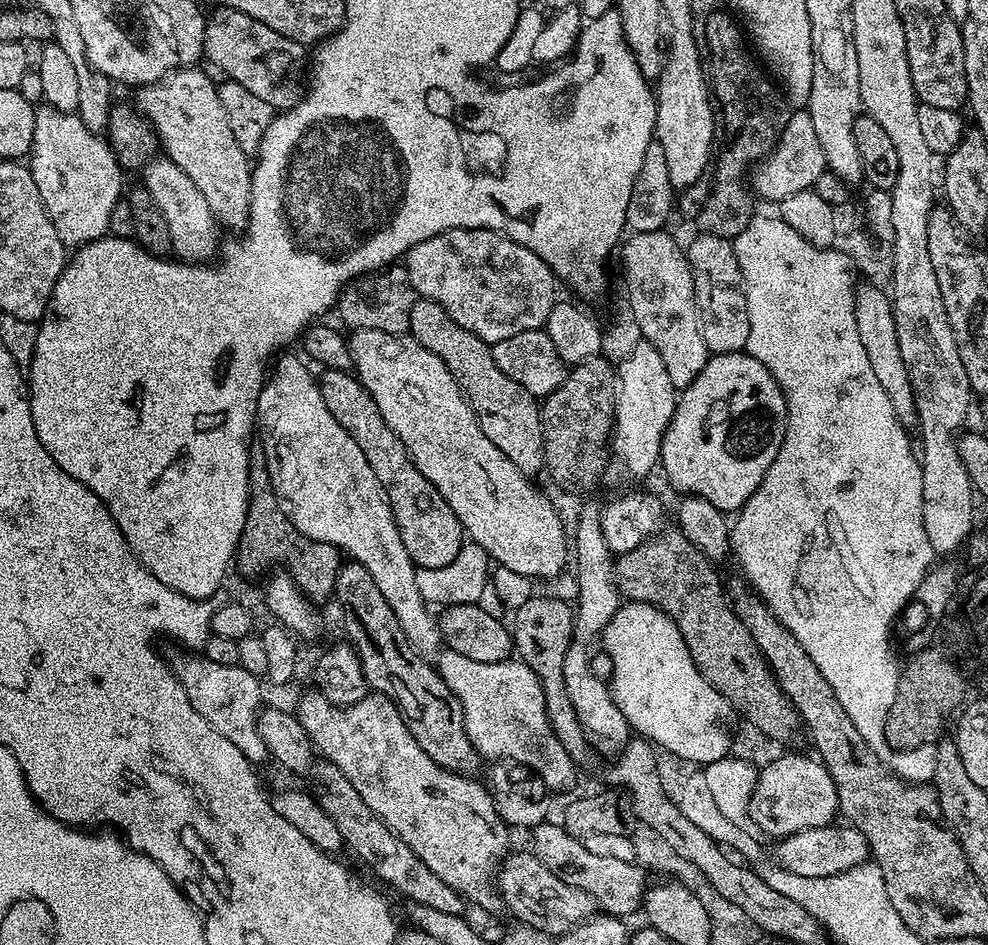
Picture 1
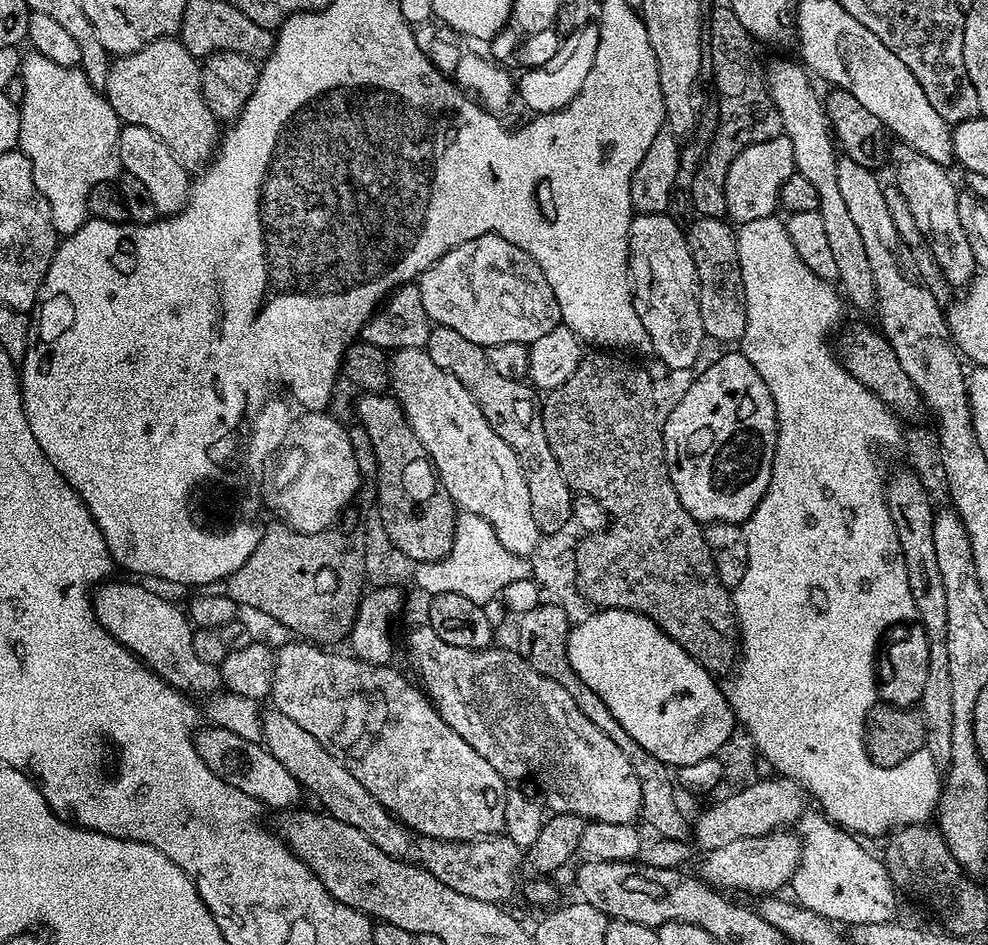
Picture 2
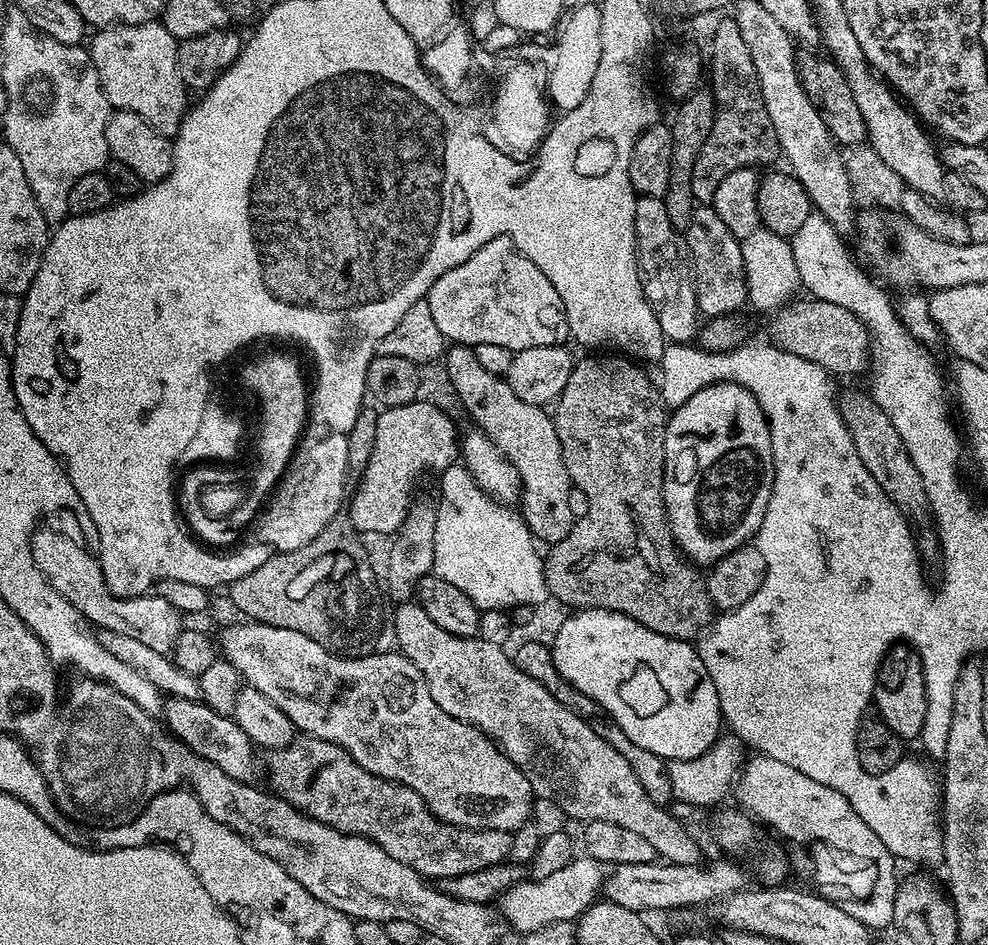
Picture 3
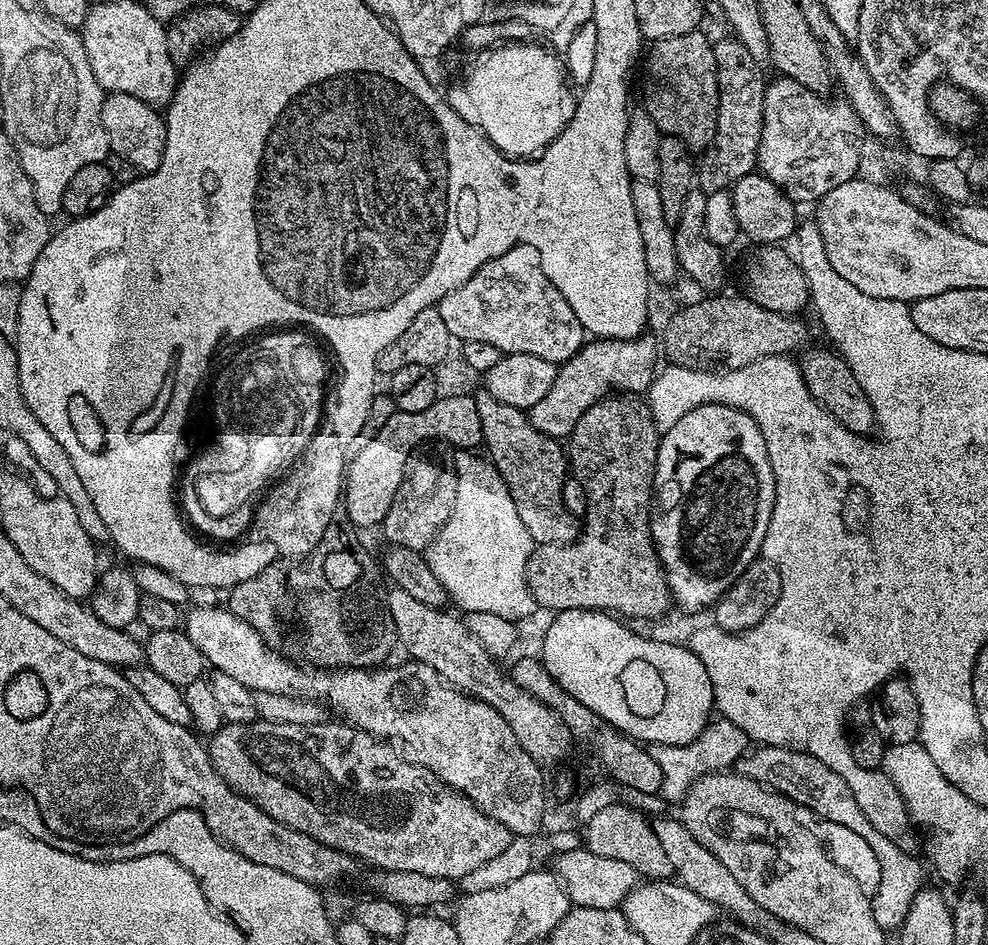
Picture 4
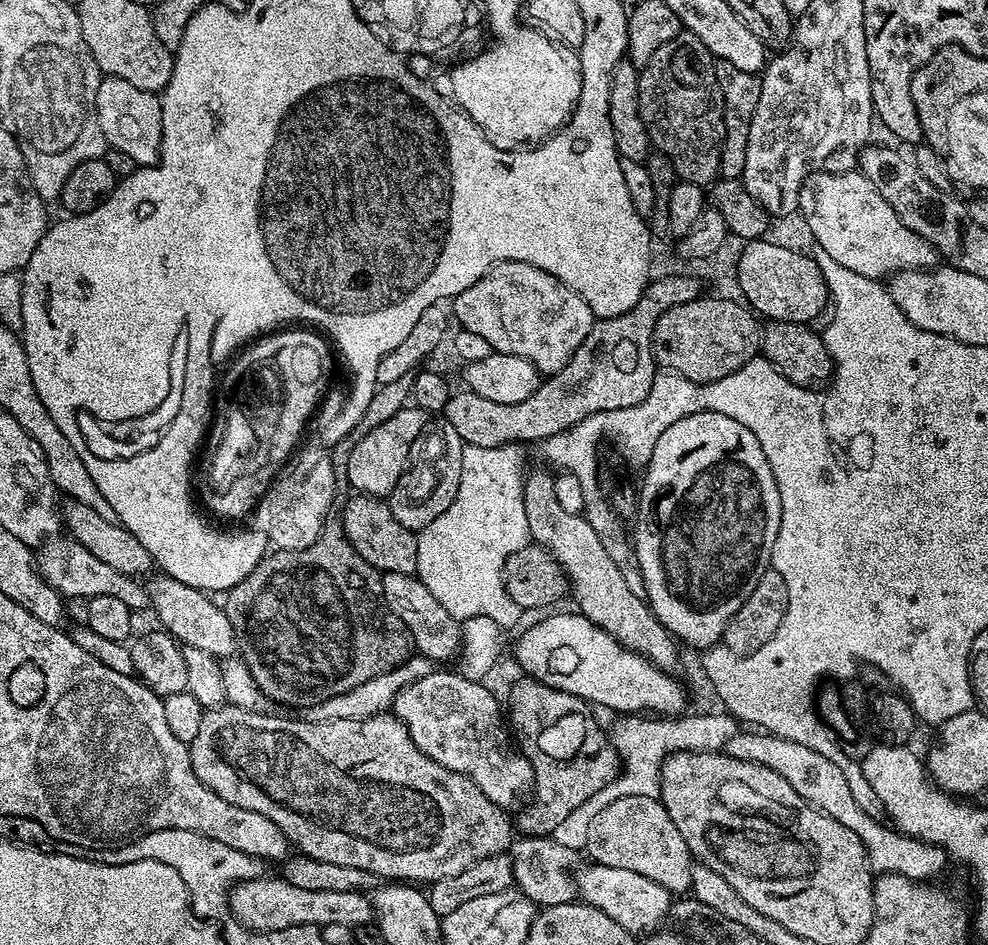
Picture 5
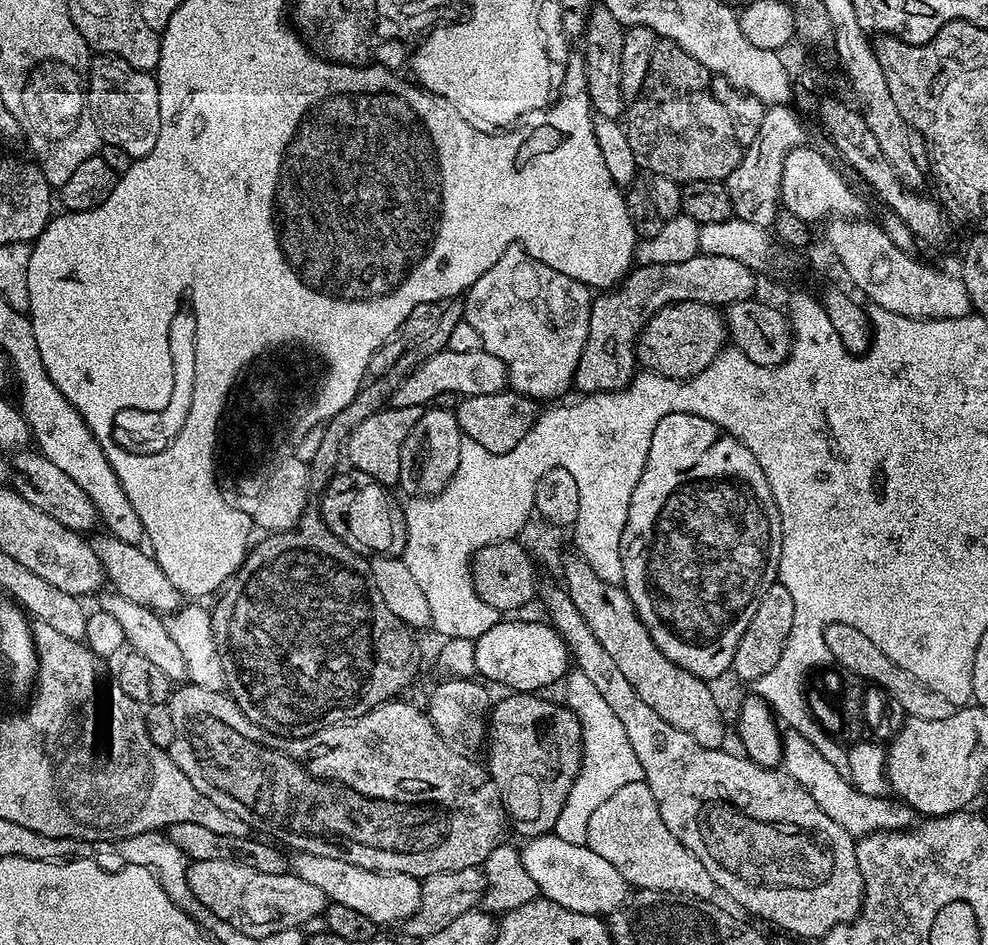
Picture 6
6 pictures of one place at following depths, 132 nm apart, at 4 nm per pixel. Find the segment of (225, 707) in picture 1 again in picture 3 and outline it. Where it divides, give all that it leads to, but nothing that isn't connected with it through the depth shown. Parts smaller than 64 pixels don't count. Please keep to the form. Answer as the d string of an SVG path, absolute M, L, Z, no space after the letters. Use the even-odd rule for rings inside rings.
M68 514L65 520L53 524L41 523L32 534L32 557L38 570L78 610L89 625L105 632L126 634L138 638L138 642L165 654L171 653L182 631L182 616L174 606L157 594L136 596L133 600L119 600L104 581L99 559L94 555L84 539L75 516ZM88 547L88 548L87 548Z

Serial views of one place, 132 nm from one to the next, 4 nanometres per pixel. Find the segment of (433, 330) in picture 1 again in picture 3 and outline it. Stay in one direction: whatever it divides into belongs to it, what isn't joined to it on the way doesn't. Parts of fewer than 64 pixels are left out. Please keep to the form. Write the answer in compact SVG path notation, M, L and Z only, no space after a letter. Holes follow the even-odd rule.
M452 344L443 357L443 364L461 406L476 423L473 425L484 432L486 438L490 438L490 442L494 442L494 446L498 446L501 454L514 466L520 479L518 504L524 507L522 519L533 537L544 546L562 542L562 538L570 534L574 523L568 504L574 485L562 458L555 419L549 413L547 416L541 405L522 402L522 398L510 390L505 377L489 374L478 363L476 353L469 345Z

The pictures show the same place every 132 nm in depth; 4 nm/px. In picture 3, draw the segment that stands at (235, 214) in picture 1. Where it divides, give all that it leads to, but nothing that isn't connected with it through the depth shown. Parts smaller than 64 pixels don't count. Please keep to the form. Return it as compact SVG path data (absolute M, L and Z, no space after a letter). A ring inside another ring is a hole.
M147 20L145 24L110 24L97 32L100 33L90 43L90 55L94 70L98 70L98 82L106 94L109 109L138 114L138 118L150 122L150 126L163 136L175 137L184 113L190 107L190 89L178 70L178 41L172 37L170 30L156 20Z

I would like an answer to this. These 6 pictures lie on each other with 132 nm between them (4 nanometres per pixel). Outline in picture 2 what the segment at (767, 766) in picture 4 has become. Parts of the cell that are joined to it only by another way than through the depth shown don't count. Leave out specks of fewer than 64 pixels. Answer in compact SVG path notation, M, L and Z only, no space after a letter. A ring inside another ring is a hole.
M820 810L805 811L795 825L795 835L800 837L800 864L792 875L791 895L797 904L822 914L827 920L848 924L847 926L863 926L865 924L885 924L893 919L896 912L898 893L892 886L888 869L884 867L879 855L871 856L853 833L840 827L839 823L827 820Z

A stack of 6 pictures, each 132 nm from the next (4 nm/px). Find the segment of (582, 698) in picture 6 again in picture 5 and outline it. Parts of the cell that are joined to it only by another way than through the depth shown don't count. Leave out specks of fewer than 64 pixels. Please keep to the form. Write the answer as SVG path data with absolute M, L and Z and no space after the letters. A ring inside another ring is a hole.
M624 714L613 720L616 721L613 722L612 728L610 727L610 739L614 750L620 756L620 775L605 788L598 790L594 798L586 798L586 802L582 802L582 806L578 806L574 814L567 816L566 822L560 823L550 837L554 842L558 842L558 846L566 846L577 853L586 846L586 838L590 835L590 822L594 822L594 817L606 810L610 802L627 796L657 798L660 795L660 775L664 759L660 757L660 752L656 752L656 732L640 732L640 725L645 722L645 717L640 714Z

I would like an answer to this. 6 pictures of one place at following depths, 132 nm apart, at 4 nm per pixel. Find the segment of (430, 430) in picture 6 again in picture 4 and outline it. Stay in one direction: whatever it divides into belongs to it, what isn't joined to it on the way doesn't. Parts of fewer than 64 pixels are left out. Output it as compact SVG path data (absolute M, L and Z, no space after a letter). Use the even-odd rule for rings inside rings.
M444 446L421 447L408 460L402 486L398 486L398 494L394 494L394 502L384 519L382 531L389 540L387 543L399 548L427 549L450 518L455 501L455 455Z

